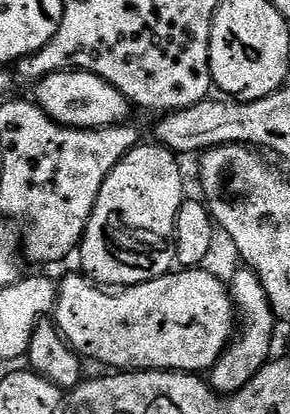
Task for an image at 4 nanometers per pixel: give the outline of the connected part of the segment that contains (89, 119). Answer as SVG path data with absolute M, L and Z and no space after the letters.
M55 71L34 84L33 102L48 117L62 127L80 127L83 131L99 131L102 127L117 127L128 122L133 104L109 81L91 71Z

